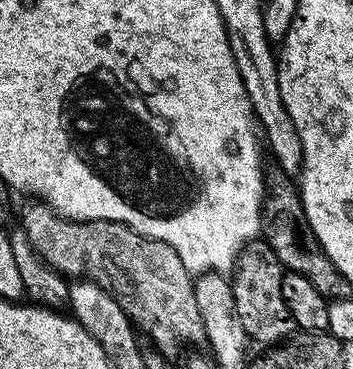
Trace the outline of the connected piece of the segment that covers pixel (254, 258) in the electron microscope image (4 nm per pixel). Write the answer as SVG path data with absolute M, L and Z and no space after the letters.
M253 240L236 258L236 265L230 274L234 304L238 308L238 320L253 343L261 342L261 347L271 348L293 337L297 329L296 321L282 300L282 276L286 273L284 265L274 256L274 252L263 240Z

